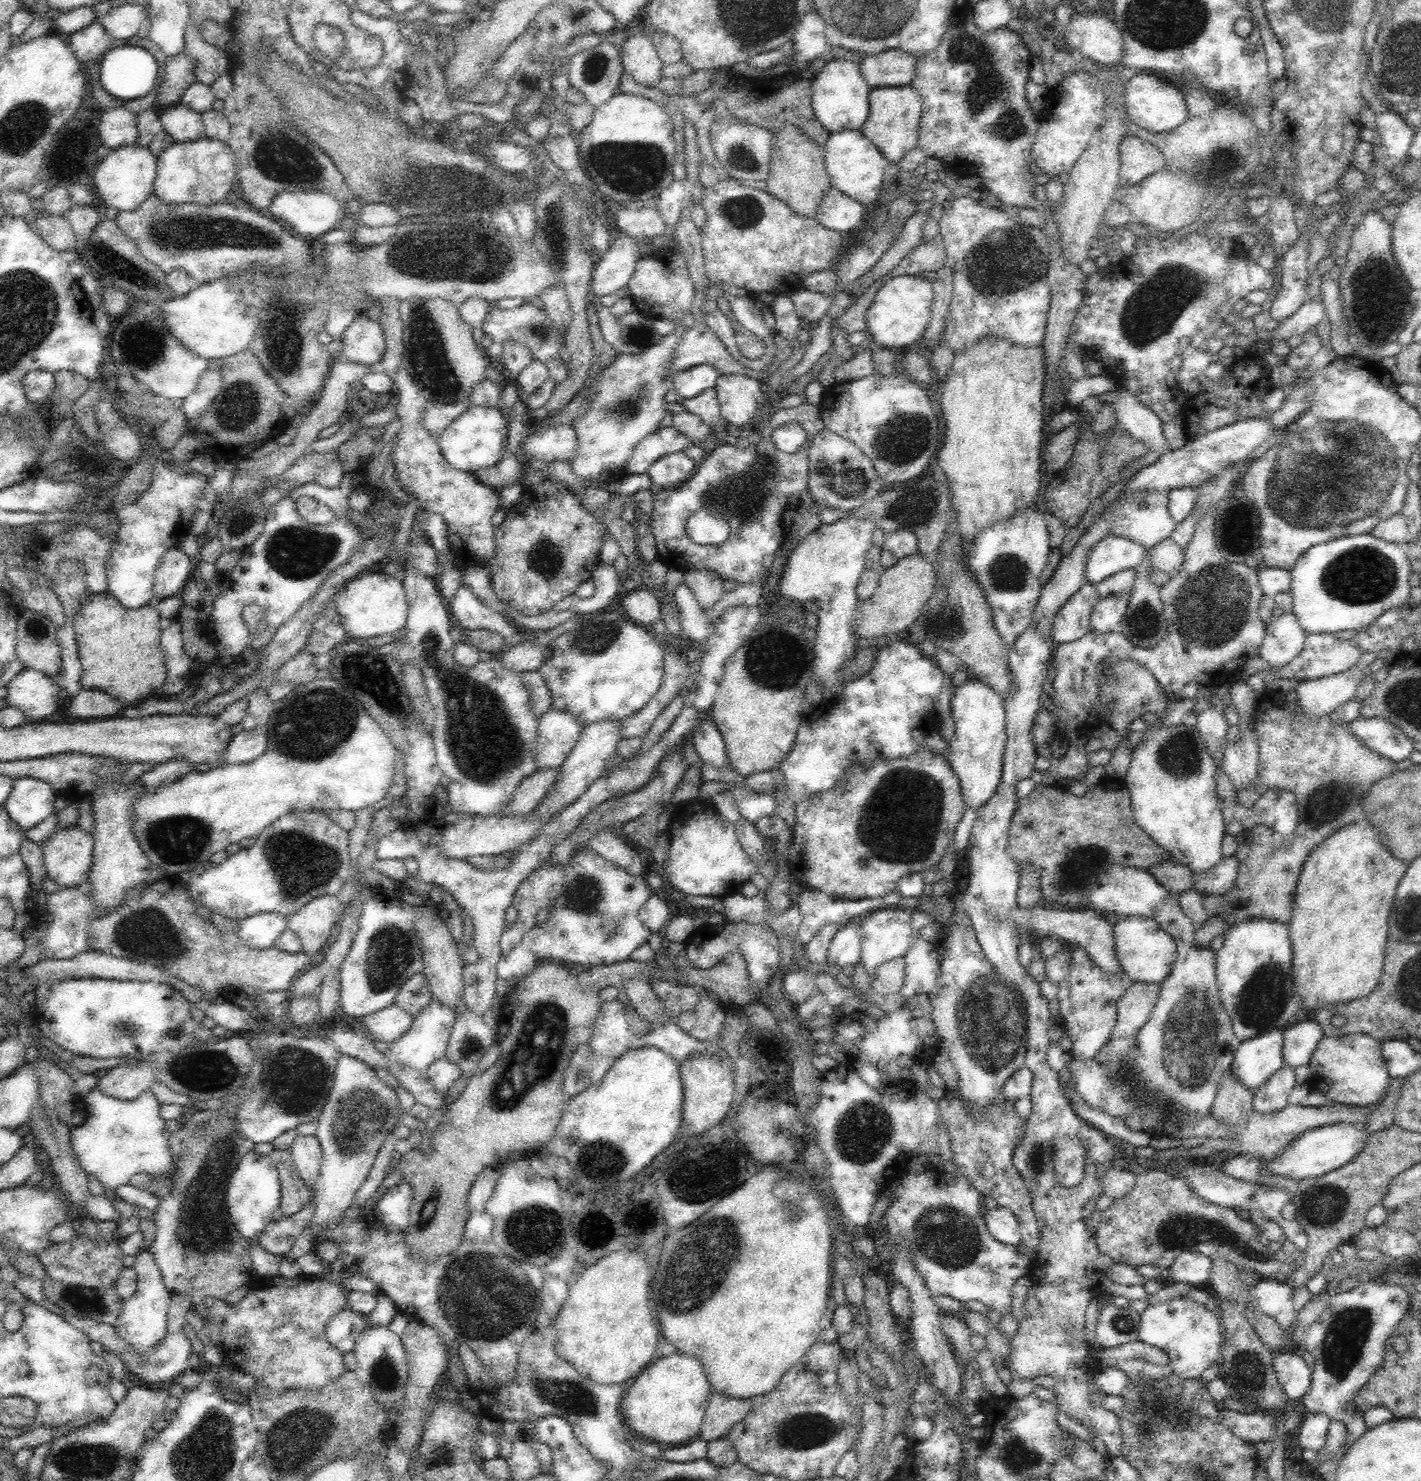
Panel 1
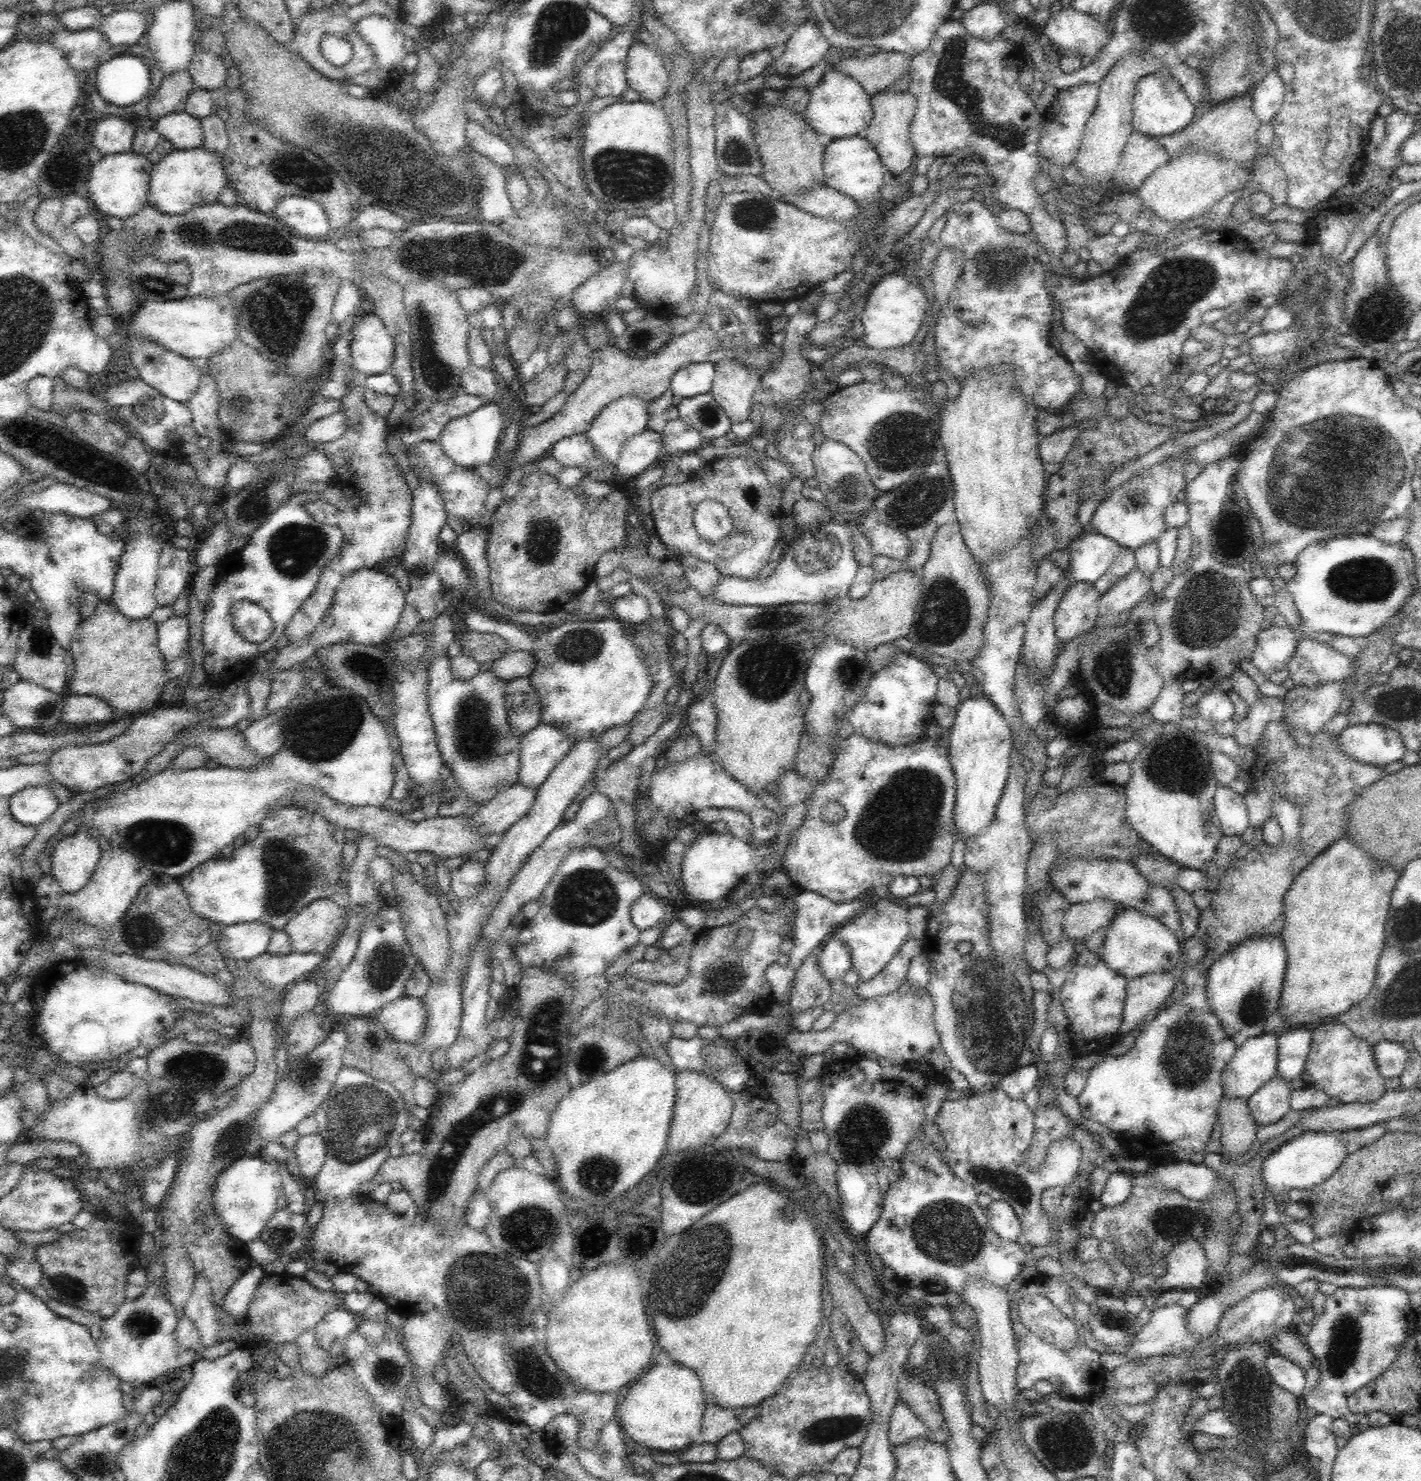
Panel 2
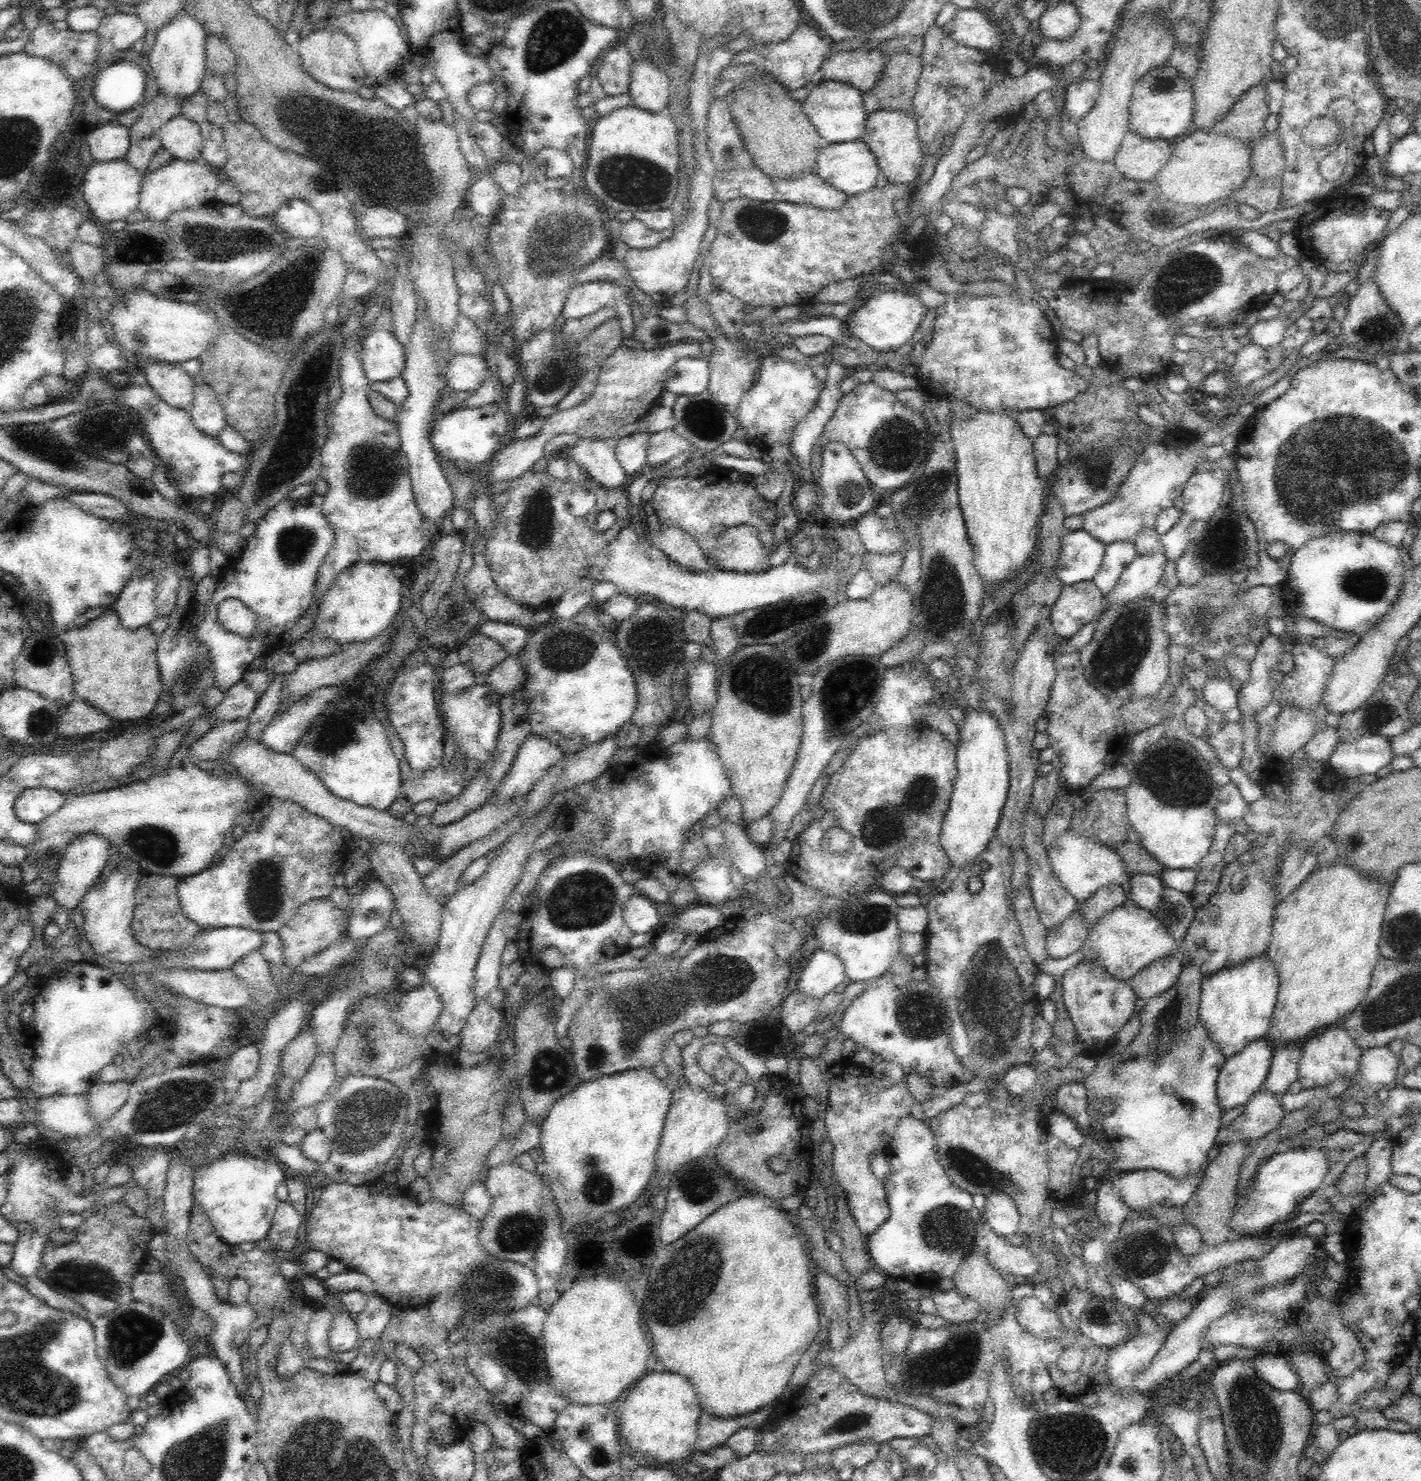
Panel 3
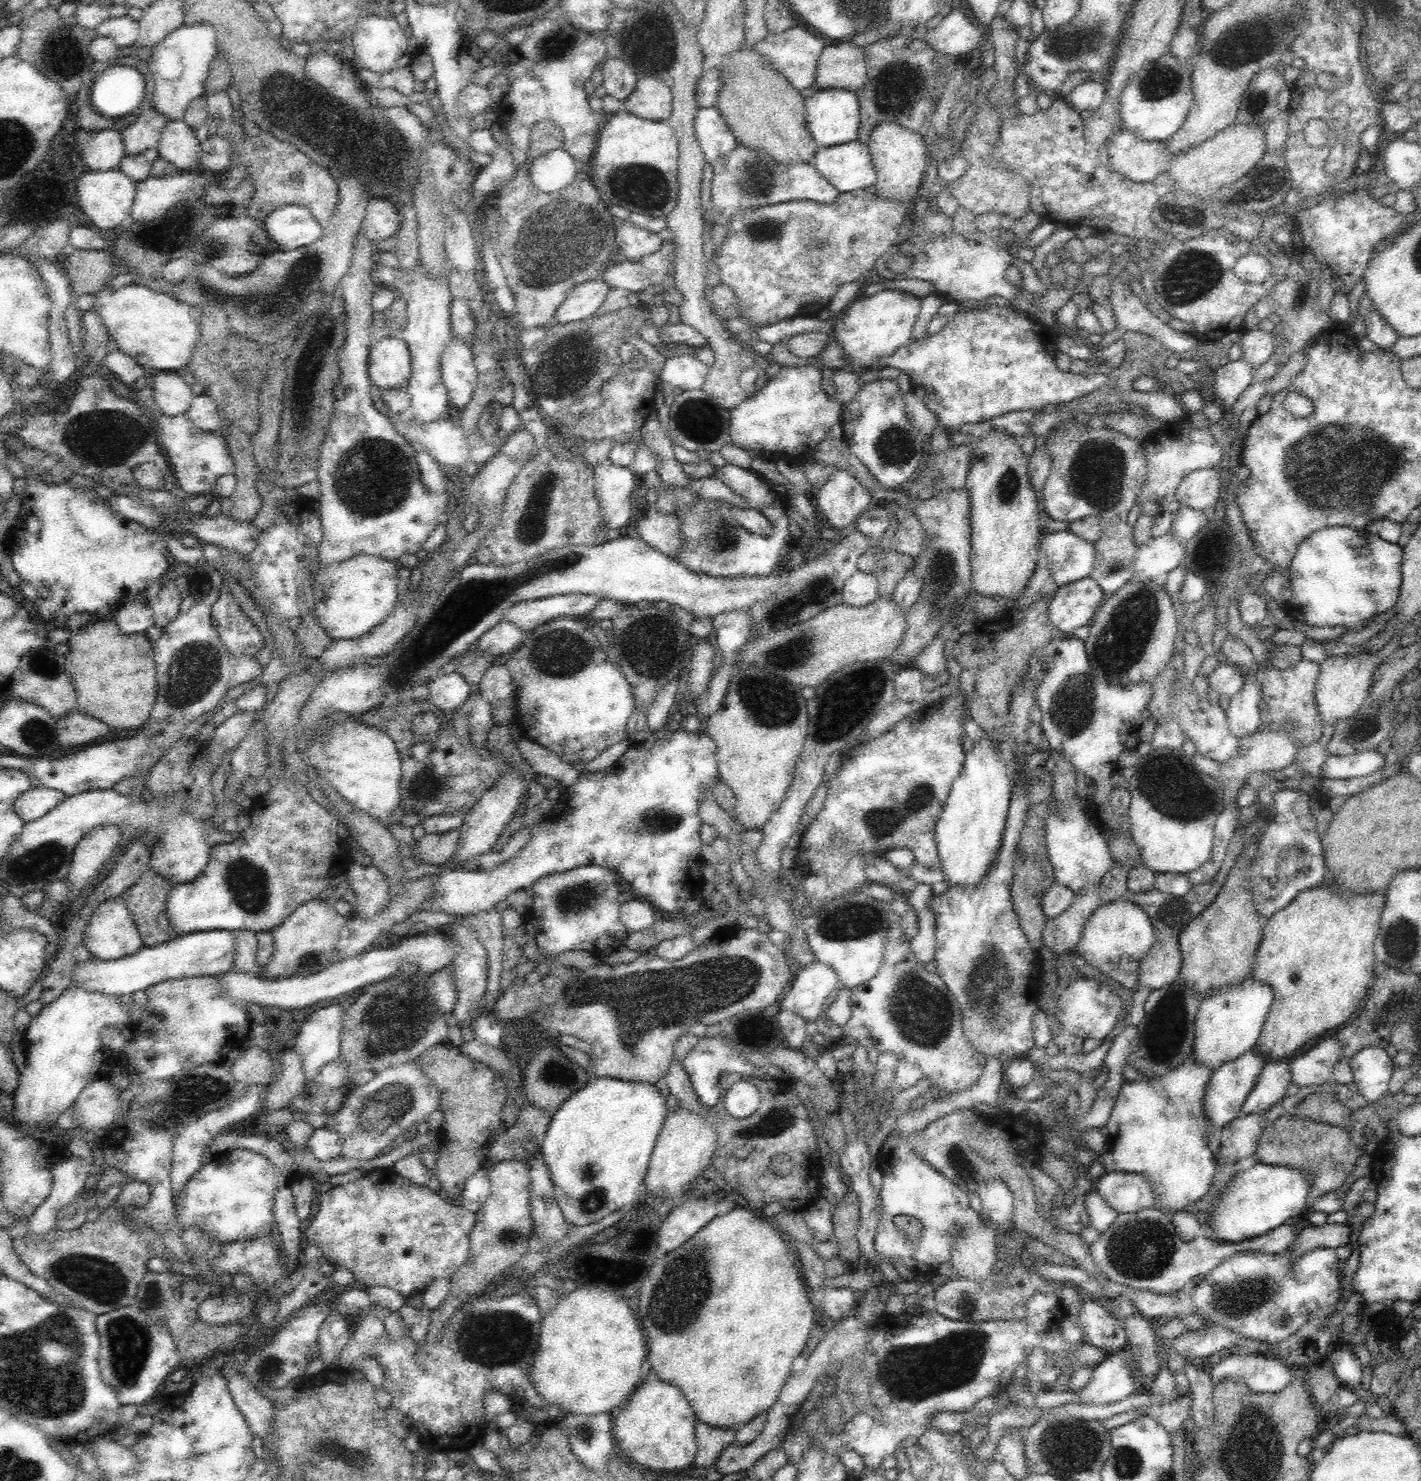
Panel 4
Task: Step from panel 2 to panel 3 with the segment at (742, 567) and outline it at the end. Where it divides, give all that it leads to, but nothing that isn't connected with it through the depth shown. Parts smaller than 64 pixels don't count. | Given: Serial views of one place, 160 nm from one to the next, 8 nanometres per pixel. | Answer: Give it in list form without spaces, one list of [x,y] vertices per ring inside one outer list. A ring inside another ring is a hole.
[[[713,464],[705,469],[702,476],[666,477],[657,482],[657,488],[651,498],[654,512],[660,519],[661,526],[677,526],[689,532],[699,544],[702,552],[712,560],[718,544],[718,536],[722,530],[731,526],[753,524],[760,532],[761,543],[771,550],[774,544],[774,532],[754,513],[752,500],[762,498],[758,493],[754,476],[749,473],[740,473],[733,469],[726,469]]]

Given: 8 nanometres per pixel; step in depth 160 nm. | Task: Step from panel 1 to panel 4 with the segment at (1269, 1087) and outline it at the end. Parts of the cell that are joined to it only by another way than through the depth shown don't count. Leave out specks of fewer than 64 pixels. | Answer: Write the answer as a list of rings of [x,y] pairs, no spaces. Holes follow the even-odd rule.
[[[1262,1113],[1238,1117],[1223,1126],[1218,1132],[1220,1149],[1216,1155],[1218,1163],[1235,1165],[1242,1158],[1253,1157],[1256,1152],[1258,1136],[1267,1122]]]

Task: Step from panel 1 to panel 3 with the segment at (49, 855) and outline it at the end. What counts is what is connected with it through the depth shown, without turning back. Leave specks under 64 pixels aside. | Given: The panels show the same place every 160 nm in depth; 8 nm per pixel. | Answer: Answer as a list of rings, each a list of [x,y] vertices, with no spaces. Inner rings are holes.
[[[84,833],[77,837],[68,844],[68,848],[64,850],[64,854],[60,858],[56,870],[57,877],[51,890],[57,904],[69,912],[72,912],[79,905],[84,895],[95,885],[94,882],[102,874],[106,861],[109,859],[109,851],[112,848],[110,841],[101,834]]]

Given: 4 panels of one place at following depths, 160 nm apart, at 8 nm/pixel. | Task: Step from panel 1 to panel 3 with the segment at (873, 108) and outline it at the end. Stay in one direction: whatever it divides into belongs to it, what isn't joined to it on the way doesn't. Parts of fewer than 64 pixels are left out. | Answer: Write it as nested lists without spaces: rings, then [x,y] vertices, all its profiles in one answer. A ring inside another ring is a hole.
[[[879,110],[867,116],[862,140],[876,157],[880,172],[888,183],[918,182],[925,157],[925,146],[918,136],[917,120],[914,115],[902,111]]]

